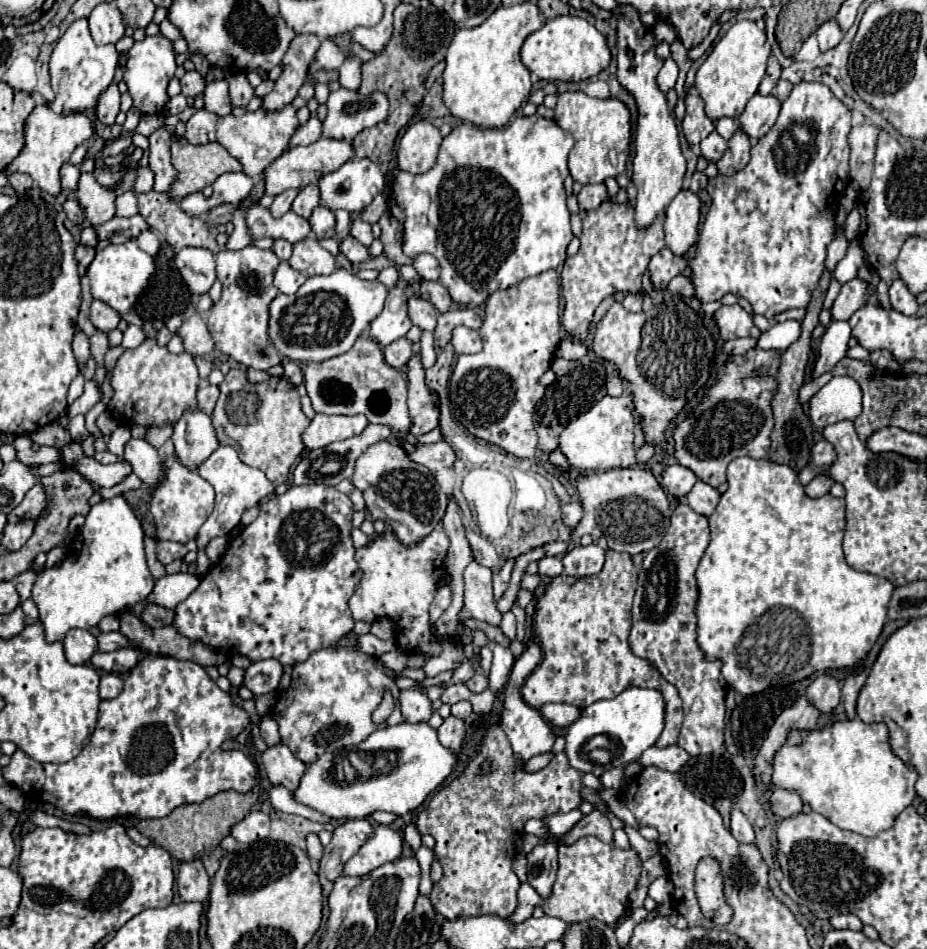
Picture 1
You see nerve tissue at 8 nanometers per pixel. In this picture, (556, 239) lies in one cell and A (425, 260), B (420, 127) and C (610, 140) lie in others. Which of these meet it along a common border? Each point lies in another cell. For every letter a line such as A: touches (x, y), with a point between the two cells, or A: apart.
A: touches (435, 259)
B: touches (428, 169)
C: touches (571, 146)

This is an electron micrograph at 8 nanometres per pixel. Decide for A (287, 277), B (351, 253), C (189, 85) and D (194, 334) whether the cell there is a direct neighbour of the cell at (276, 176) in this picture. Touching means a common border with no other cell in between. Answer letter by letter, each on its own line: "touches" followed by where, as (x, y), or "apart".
A: apart
B: apart
C: apart
D: apart

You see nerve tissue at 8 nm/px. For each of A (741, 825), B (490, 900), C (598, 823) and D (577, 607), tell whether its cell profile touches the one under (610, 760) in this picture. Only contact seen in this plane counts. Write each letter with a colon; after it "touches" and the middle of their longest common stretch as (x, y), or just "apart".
A: apart
B: touches (569, 764)
C: apart
D: touches (641, 687)

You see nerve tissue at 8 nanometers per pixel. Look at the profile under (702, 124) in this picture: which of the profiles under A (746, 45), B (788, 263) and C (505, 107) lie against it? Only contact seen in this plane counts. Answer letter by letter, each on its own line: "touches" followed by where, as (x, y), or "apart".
A: touches (703, 103)
B: apart
C: apart

